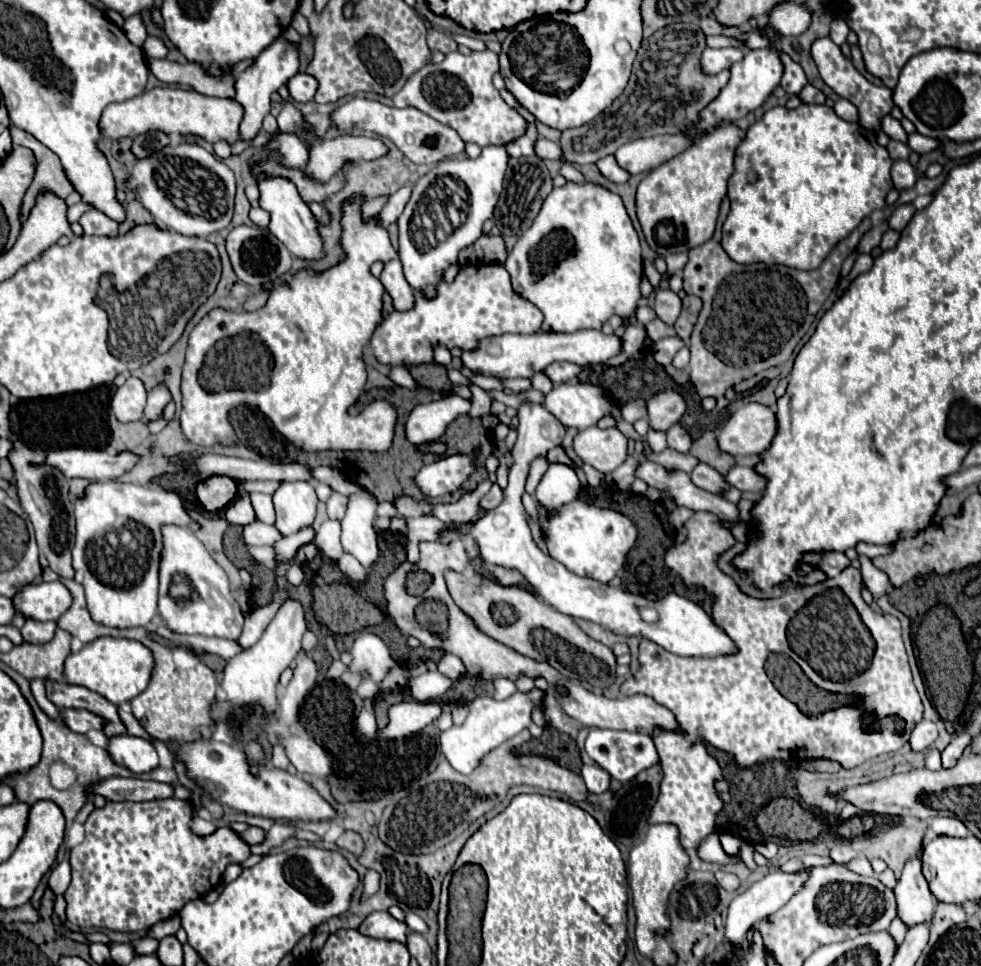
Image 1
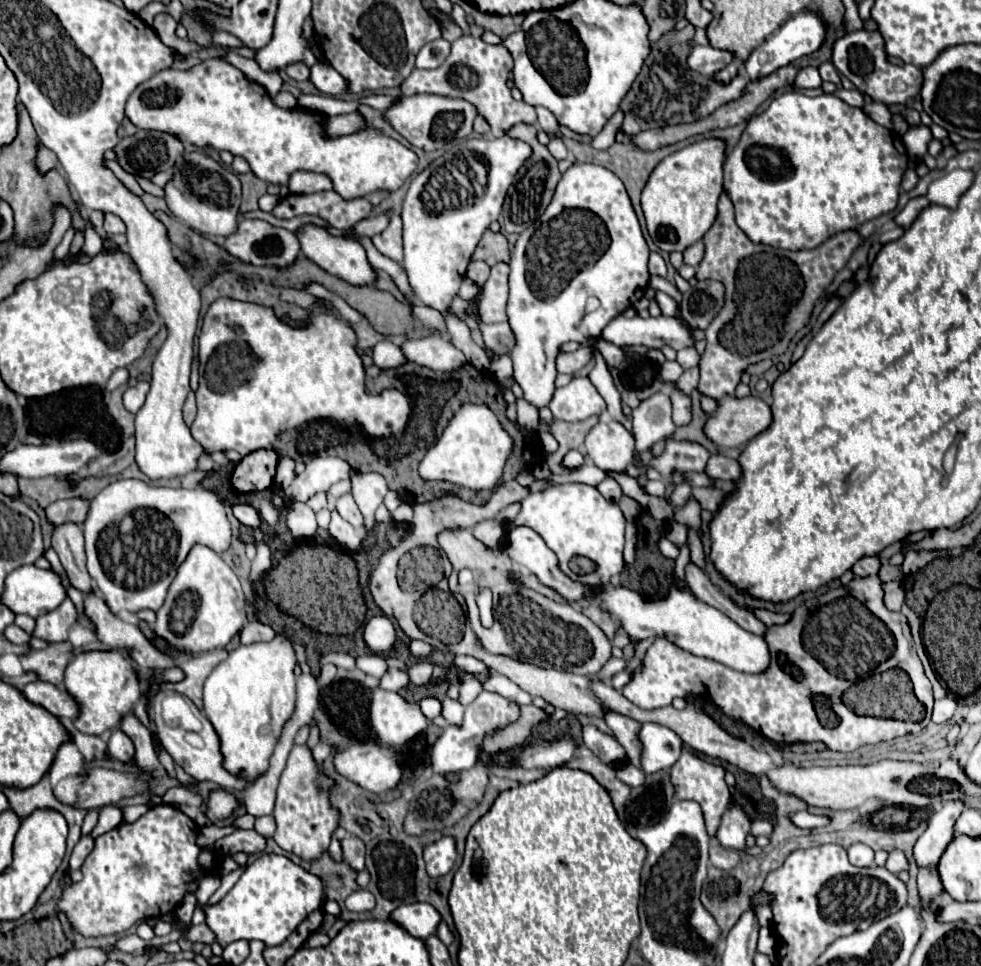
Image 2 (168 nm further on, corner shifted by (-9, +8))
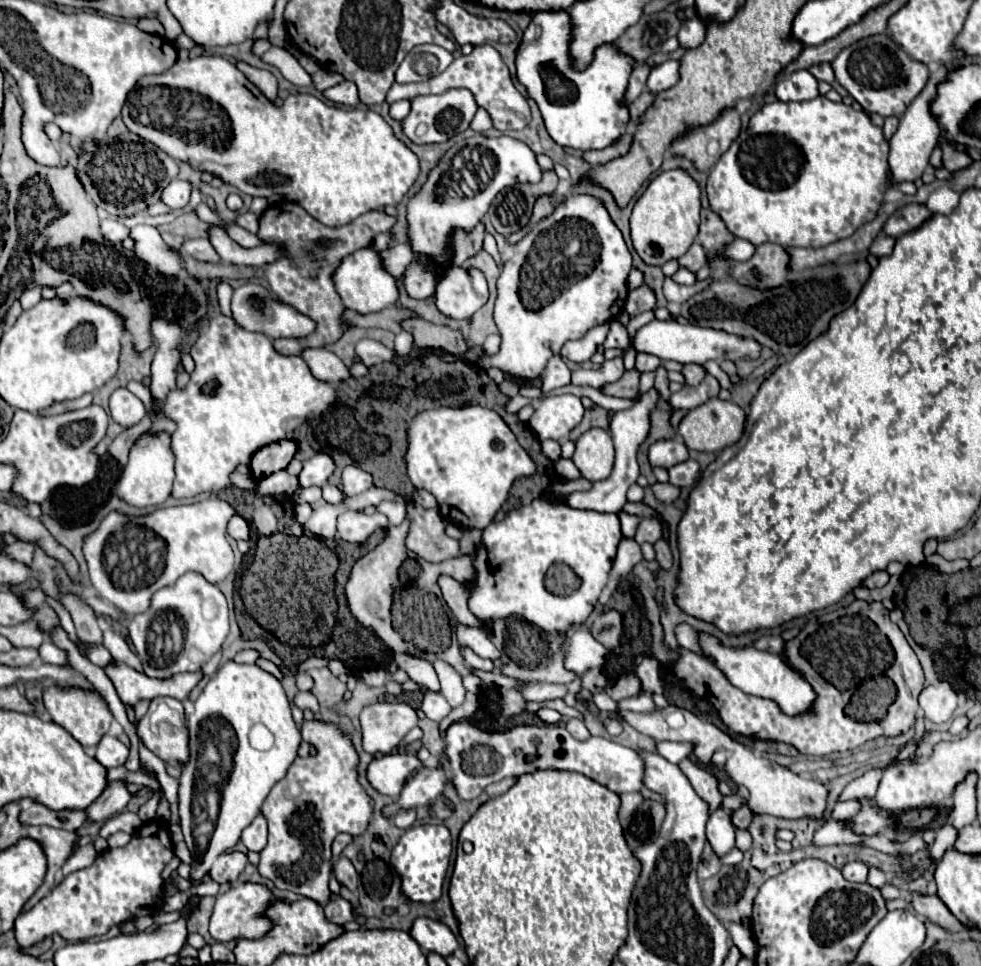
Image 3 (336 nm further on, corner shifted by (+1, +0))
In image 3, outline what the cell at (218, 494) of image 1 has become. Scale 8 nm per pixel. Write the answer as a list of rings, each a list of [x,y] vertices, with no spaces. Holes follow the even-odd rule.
[[[281,440],[277,444],[267,444],[265,448],[261,448],[253,454],[251,464],[249,464],[251,476],[255,480],[261,480],[277,470],[287,468],[295,450],[297,450],[297,444],[293,440]]]

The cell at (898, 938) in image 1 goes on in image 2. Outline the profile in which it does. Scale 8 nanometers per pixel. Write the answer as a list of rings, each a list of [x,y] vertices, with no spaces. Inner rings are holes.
[[[937,866],[935,868],[921,868],[919,876],[917,876],[917,884],[919,884],[919,896],[923,900],[923,908],[927,910],[929,900],[937,898],[939,892],[943,890],[943,884],[939,880],[939,872]]]

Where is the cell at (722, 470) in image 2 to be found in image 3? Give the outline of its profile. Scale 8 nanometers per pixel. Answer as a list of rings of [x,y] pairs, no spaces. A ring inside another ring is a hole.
[[[687,460],[685,464],[677,464],[669,470],[669,482],[679,488],[695,486],[701,480],[701,474],[703,474],[703,470],[701,470],[699,462]]]

